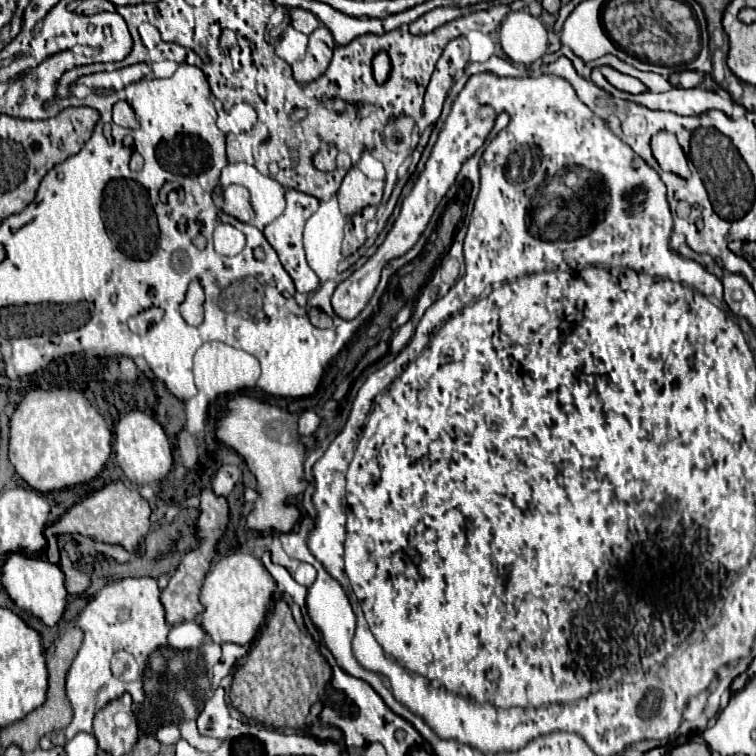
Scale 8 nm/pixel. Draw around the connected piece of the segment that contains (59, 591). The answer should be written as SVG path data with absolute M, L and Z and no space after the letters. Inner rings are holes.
M10 555L2 567L2 583L10 599L24 611L40 617L46 625L56 625L66 609L68 591L64 587L64 573L58 565L52 565L40 557L28 559L26 555Z

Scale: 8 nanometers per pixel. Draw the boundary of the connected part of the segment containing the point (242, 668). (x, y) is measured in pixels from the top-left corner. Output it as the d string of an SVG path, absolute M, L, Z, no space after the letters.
M278 601L266 627L250 649L250 655L244 657L244 663L236 665L232 671L232 687L230 687L230 703L244 717L256 719L268 727L290 727L302 731L306 735L320 741L342 743L344 733L334 725L308 723L310 705L316 701L330 699L330 679L332 669L326 659L320 655L314 639L310 635L302 635L298 625L292 619L290 607L284 601Z

